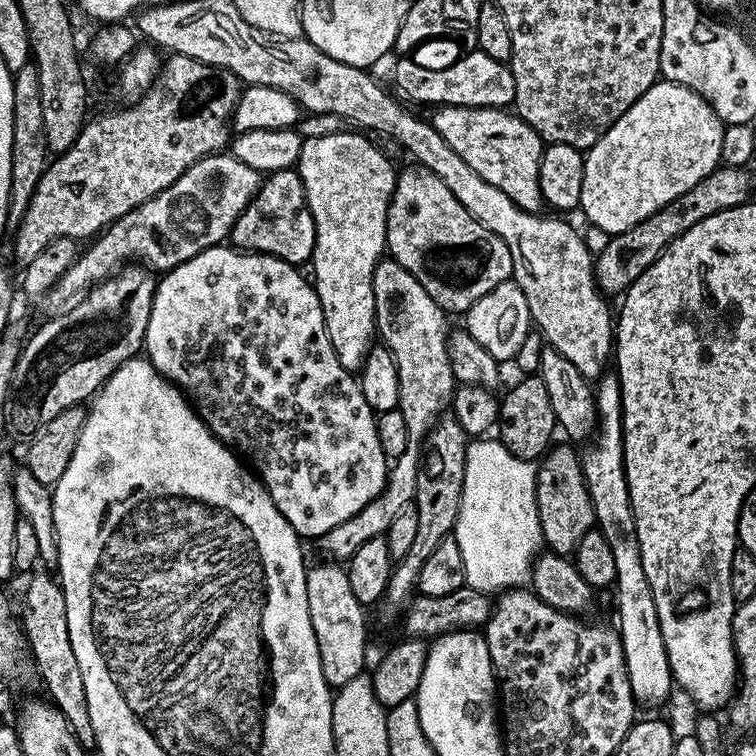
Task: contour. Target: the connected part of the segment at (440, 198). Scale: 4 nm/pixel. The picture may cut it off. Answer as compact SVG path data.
M415 162L409 165L399 169L388 207L387 255L406 266L445 313L467 313L478 298L511 277L510 250L501 236L476 221L446 190L446 182L438 174Z

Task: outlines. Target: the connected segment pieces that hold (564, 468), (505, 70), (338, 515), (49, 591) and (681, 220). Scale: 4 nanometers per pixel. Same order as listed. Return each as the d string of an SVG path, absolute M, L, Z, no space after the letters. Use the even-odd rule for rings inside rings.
M564 442L561 448L553 447L539 461L536 469L536 501L538 502L538 514L540 515L540 534L547 551L556 552L559 556L571 557L576 551L578 542L595 525L596 511L592 505L592 499L586 486L584 471L580 465L581 453L575 452L573 445Z
M471 50L446 68L427 68L412 58L400 58L396 64L396 84L412 100L431 106L454 108L497 108L507 109L516 99L514 74L508 64L490 58L490 54Z
M217 246L194 254L194 258L182 262L177 268L171 268L159 277L156 293L152 296L150 322L146 326L143 351L148 361L188 397L196 414L201 416L206 427L223 444L233 450L238 449L241 457L252 456L251 467L255 475L262 481L274 506L282 514L282 518L290 522L297 536L319 538L334 530L334 526L354 518L358 510L362 510L362 506L374 502L374 498L382 494L388 481L390 460L384 455L378 442L377 413L366 402L359 379L346 371L342 362L338 362L338 354L334 354L334 346L330 346L330 334L326 334L326 322L322 318L318 294L309 277L304 277L300 272L303 271L297 265L288 264L276 256L266 256L263 252L245 252L235 246Z
M39 572L27 577L28 585L24 588L24 616L22 612L24 639L32 657L35 675L40 675L40 680L44 683L45 690L48 691L47 699L55 704L56 709L64 715L81 748L92 750L96 746L96 731L90 722L90 706L86 702L86 682L82 682L82 666L78 666L74 646L70 646L70 626L66 626L66 598L63 590L60 589L59 579L53 575L50 577L44 572Z
M716 167L693 189L674 198L672 202L662 206L645 221L638 222L636 226L624 233L613 235L609 239L606 250L599 252L594 260L596 287L605 297L611 298L616 295L619 297L627 292L628 287L668 249L668 244L674 242L674 238L686 234L690 226L702 222L702 218L710 218L710 214L718 214L722 210L730 210L740 204L749 203L751 196L748 195L752 192L752 176L748 171L747 167Z

